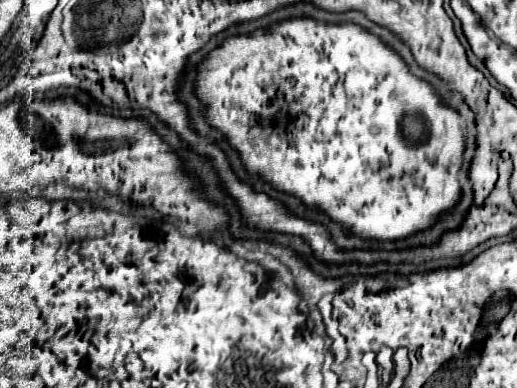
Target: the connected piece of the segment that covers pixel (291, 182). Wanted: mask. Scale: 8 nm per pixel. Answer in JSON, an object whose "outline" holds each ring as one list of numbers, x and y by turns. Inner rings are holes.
{"outline":[[296,17,296,19,286,19,280,23,274,23,270,27,256,29,246,35,232,35,222,41,220,47,210,51,210,55,196,67,196,77,194,77,194,97,204,105,204,117,206,123,218,131,222,131,240,155,244,155,244,169,252,175,258,175,262,181,270,183,276,191,294,195,304,203,308,209,318,209,324,215,328,215,334,223,342,225,342,229,356,239,368,241,400,241,406,239,422,229,430,229,438,223,438,219,456,207,462,197,462,185,460,185,460,171,462,171,462,159,464,159,464,149,466,149,466,125,462,121,462,115,444,105,436,89,426,81,410,73,410,65,402,59,398,51,388,47,380,37,364,29,362,25,348,21,348,23,328,23,328,21,318,21,312,17],[282,99,288,103,288,115,296,115,296,123,284,131,284,127,270,127,264,129,258,125,256,115,258,113,268,113,274,111,276,107,282,105],[404,121,420,121,420,143,418,139,410,137,404,131]]}

